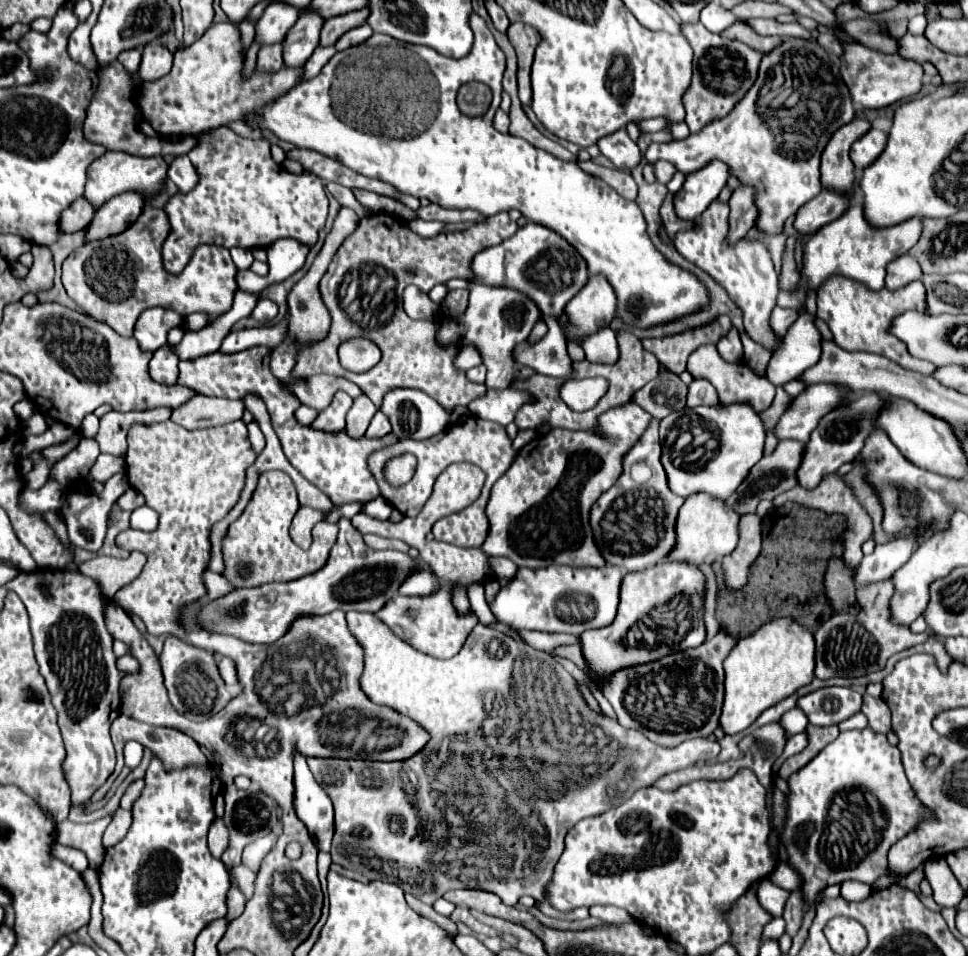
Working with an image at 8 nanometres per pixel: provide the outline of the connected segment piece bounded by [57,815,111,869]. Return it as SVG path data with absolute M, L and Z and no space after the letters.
M111 815L95 821L95 823L87 823L87 825L79 825L79 823L71 823L71 821L63 821L57 825L57 841L61 845L69 845L69 847L77 847L81 851L85 851L87 859L89 859L89 867L97 869L103 861L103 853L105 847L101 843L101 833L105 831L105 827L109 825Z

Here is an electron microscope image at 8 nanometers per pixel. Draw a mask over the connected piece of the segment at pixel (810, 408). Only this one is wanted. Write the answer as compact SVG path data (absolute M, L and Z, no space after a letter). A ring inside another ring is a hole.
M809 385L807 391L793 401L793 405L781 415L781 419L773 427L777 439L795 439L803 443L809 441L809 433L817 427L817 421L825 413L835 409L845 393L847 389L841 385Z

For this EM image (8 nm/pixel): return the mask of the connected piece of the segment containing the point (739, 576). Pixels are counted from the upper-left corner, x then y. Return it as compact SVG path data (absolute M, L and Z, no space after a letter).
M751 513L739 521L739 543L735 551L723 557L723 573L727 589L741 589L747 583L749 567L761 551L761 519Z

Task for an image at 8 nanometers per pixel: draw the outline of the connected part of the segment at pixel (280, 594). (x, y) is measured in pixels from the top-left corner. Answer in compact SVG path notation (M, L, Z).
M339 519L339 537L337 543L333 545L327 563L323 565L323 569L305 575L297 581L289 581L289 583L269 583L269 585L261 585L261 587L253 587L253 589L233 589L223 597L217 597L213 601L209 601L207 605L201 605L197 615L195 615L195 623L199 629L209 629L211 633L219 633L219 635L233 635L245 643L275 643L277 639L281 639L291 625L299 619L299 617L313 617L313 615L327 615L335 609L341 611L369 611L375 613L377 609L381 609L381 605L385 601L389 601L389 597L397 595L397 585L401 585L401 581L405 581L405 577L409 575L409 571L417 565L417 561L413 561L407 553L399 553L399 551L373 551L363 543L363 537L357 529L351 527L349 519Z

